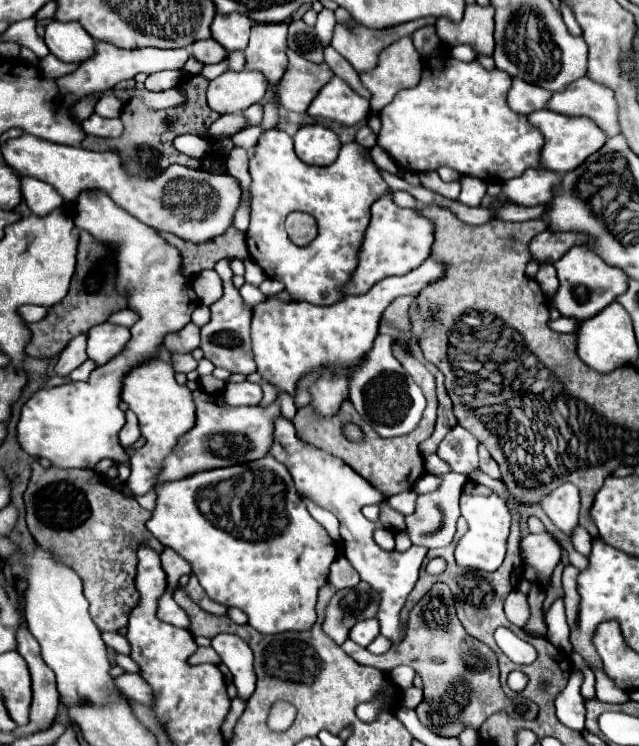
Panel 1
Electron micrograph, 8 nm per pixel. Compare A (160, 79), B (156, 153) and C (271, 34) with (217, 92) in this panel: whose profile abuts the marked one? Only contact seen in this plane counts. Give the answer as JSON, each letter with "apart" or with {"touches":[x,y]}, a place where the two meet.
{"A":"apart","B":{"touches":[207,101]},"C":{"touches":[261,72]}}

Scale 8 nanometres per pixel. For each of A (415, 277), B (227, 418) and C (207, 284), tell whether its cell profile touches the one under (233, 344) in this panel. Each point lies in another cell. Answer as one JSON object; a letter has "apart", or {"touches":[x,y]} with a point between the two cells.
{"A":{"touches":[251,340]},"B":"apart","C":{"touches":[221,284]}}

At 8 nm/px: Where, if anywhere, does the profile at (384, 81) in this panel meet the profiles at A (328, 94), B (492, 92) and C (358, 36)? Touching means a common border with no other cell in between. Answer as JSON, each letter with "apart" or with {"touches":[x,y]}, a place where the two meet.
{"A":{"touches":[370,106]},"B":{"touches":[405,88]},"C":{"touches":[383,49]}}

